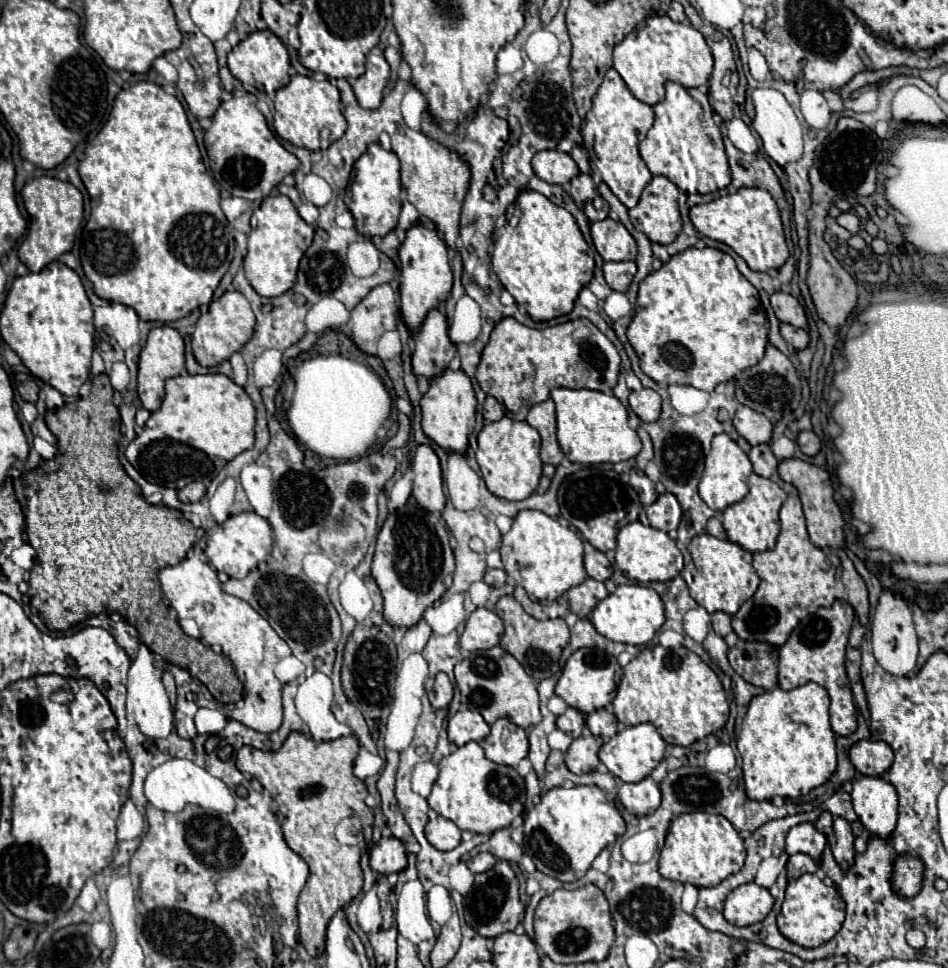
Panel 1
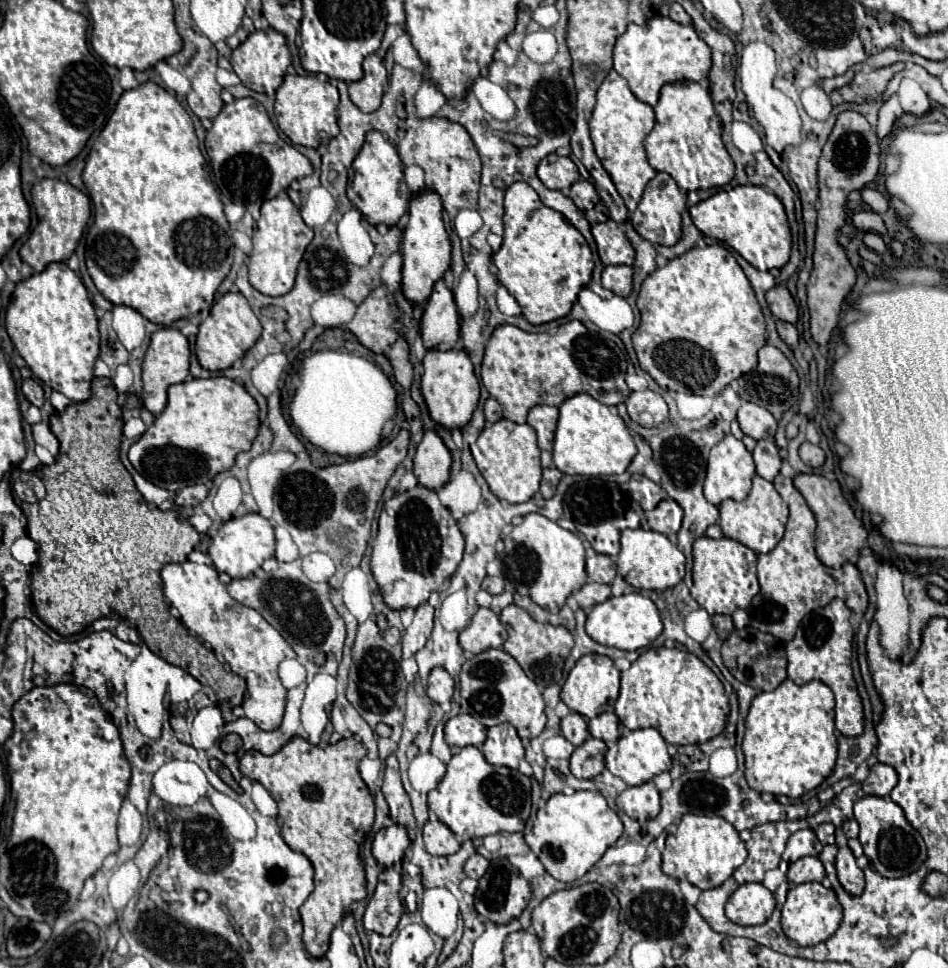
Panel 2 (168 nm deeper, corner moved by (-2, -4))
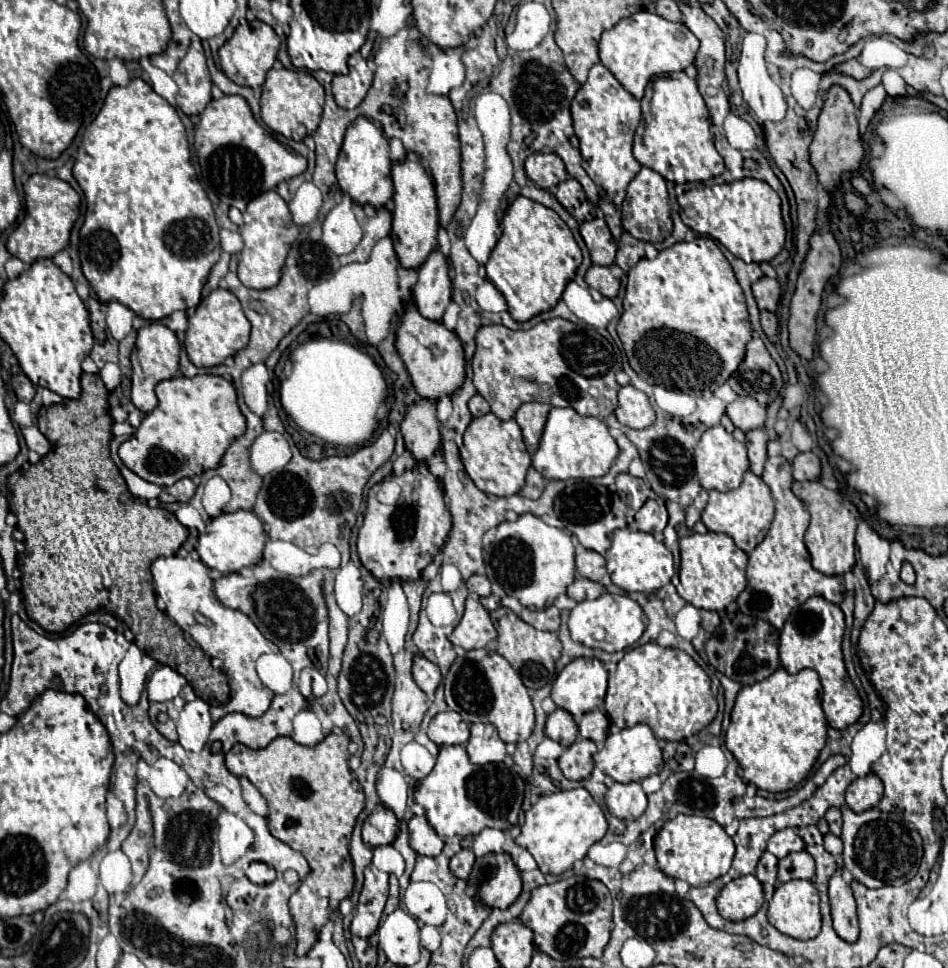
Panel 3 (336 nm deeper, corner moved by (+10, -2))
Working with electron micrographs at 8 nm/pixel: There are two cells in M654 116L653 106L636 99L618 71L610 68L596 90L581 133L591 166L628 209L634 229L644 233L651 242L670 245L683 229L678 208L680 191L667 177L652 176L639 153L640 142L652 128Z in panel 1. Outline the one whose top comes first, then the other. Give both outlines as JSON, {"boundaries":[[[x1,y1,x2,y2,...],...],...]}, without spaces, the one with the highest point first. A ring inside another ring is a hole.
{"boundaries":[[[610,68,604,75,604,79,598,90,592,99,592,107,586,118,584,118,584,124,581,128,583,147,587,150,589,156,589,162,597,174,600,175,605,185,610,188,610,191,618,197,619,201,630,210,634,208,638,202,640,202,640,196,642,191,646,188,646,185,652,179,652,173,650,173,648,167,646,167,642,156,639,153,640,142,646,139,646,135,649,129,654,124,654,109,653,106,647,105,643,101,636,99,634,94,630,92,618,71,614,68]],[[653,176,646,185,640,202,628,210,634,229,641,231,651,242,670,245,683,229,678,208,680,191,670,179]]]}

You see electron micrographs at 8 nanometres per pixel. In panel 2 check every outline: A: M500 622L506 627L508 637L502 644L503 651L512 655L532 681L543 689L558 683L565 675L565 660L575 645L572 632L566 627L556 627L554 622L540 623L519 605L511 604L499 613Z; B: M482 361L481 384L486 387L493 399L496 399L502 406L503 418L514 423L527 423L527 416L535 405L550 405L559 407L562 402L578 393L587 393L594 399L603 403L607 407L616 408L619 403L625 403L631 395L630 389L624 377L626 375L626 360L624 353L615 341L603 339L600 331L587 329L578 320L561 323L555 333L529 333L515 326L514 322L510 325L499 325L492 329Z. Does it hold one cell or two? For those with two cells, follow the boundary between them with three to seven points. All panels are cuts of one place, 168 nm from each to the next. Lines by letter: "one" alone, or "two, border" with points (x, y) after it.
A: one
B: one

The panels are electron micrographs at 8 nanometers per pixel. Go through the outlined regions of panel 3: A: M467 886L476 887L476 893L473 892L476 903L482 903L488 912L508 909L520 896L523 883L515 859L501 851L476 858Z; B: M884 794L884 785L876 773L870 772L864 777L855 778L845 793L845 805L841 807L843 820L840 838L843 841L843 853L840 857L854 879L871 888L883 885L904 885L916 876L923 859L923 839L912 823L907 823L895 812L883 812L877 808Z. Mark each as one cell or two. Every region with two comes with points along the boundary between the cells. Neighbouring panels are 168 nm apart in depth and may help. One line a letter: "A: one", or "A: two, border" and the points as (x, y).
A: one
B: two, border (845, 805), (857, 812), (872, 806), (876, 807)

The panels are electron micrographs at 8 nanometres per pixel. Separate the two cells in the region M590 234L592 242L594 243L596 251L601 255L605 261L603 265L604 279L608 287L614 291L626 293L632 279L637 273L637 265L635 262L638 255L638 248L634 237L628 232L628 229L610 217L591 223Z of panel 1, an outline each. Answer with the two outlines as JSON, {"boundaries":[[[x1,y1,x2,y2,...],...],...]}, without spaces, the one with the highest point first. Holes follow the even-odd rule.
{"boundaries":[[[610,217,591,223,590,234,596,251,607,261,635,261,638,248,628,229]],[[607,261,603,273,610,289,626,293,637,273,637,265,635,261]]]}

